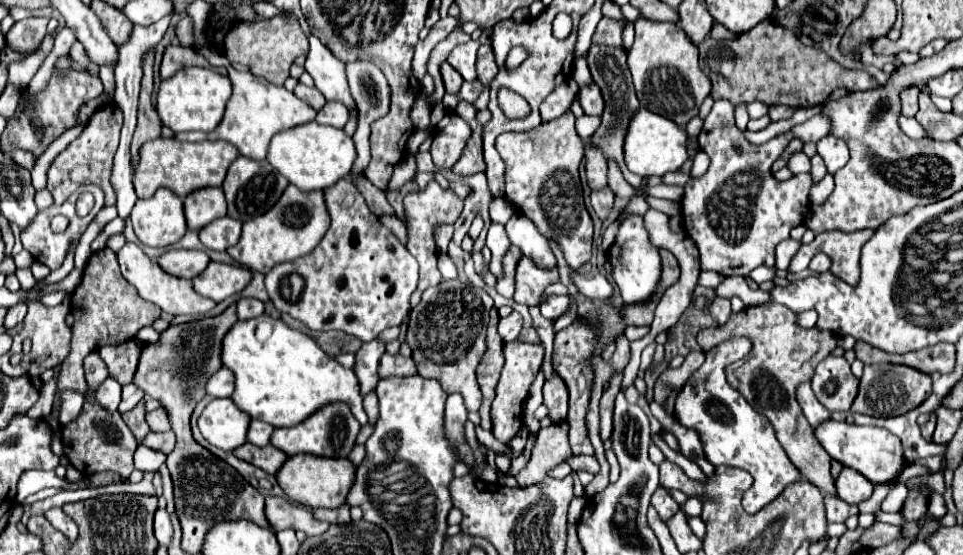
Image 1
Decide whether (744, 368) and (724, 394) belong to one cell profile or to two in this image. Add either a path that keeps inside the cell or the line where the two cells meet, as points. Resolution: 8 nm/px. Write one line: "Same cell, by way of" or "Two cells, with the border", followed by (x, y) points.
Two cells, with the border (750, 342), (752, 345), (750, 353), (747, 353), (746, 357), (728, 364), (725, 367), (725, 375), (729, 385), (737, 389), (751, 405)

